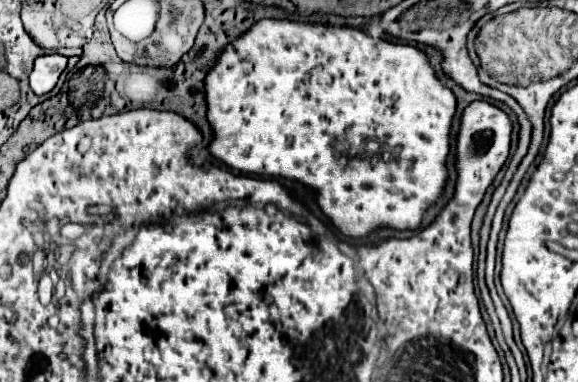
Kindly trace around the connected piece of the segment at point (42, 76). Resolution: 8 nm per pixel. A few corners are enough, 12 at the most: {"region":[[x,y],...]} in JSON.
{"region":[[60,54],[36,58],[30,72],[32,92],[48,94],[68,58]]}

